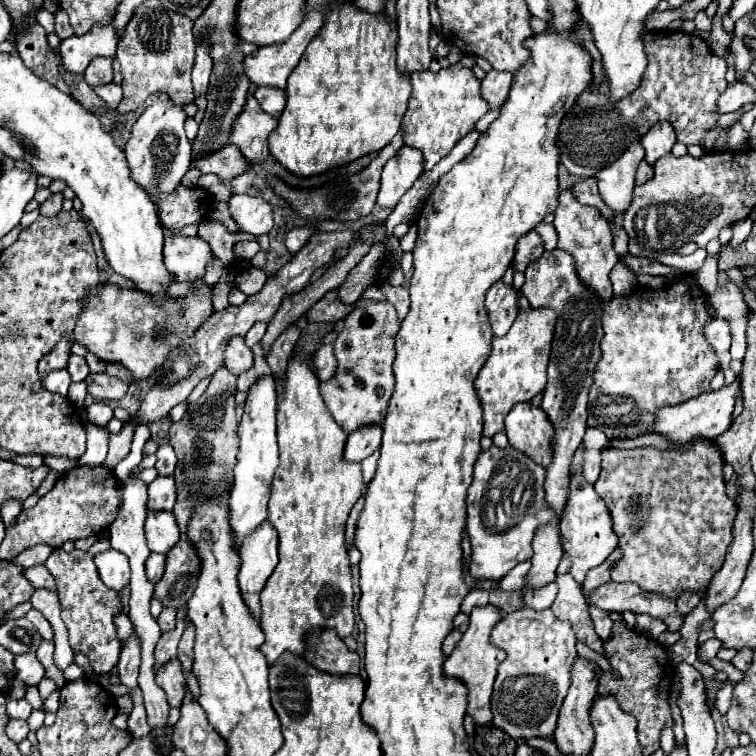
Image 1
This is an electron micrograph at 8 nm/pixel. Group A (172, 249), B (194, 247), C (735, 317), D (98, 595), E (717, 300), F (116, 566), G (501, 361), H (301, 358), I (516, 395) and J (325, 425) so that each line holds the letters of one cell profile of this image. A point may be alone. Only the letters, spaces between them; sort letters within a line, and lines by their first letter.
A B
C E
D
F
G I
H J

